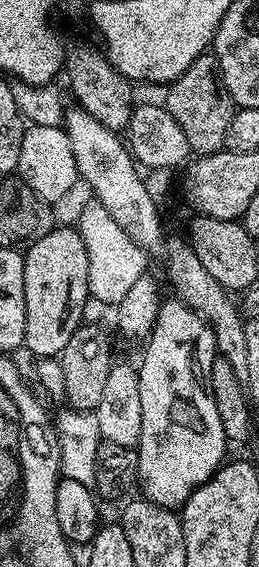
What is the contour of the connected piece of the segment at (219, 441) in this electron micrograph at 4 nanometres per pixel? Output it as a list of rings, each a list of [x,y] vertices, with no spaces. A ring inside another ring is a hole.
[[[162,301],[157,322],[144,343],[145,355],[139,361],[139,401],[143,407],[143,432],[139,432],[139,444],[135,447],[139,456],[137,481],[139,490],[150,502],[180,508],[212,474],[226,461],[225,429],[219,420],[219,408],[215,408],[213,394],[209,390],[208,374],[213,359],[218,357],[217,341],[208,321],[186,302]]]

